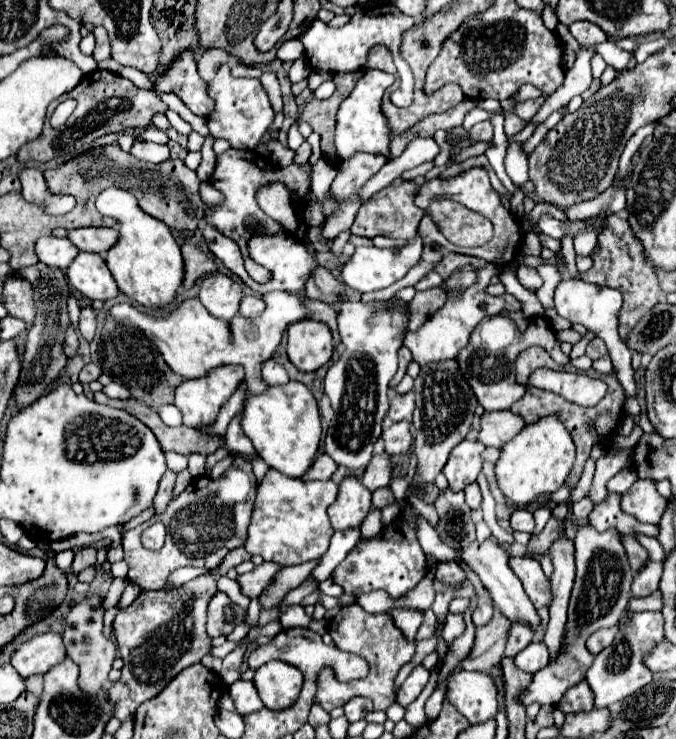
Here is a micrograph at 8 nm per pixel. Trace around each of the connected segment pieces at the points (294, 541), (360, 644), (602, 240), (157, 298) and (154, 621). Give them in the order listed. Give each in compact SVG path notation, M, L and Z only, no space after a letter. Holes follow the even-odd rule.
M270 470L258 484L258 496L248 526L248 538L244 548L250 554L258 554L264 560L274 560L284 566L302 564L320 558L330 544L334 528L326 516L326 508L336 500L338 484L326 482L302 482Z
M352 604L352 606L342 608L340 614L334 616L328 632L330 632L334 644L340 650L362 656L370 664L370 672L368 672L368 676L364 680L354 680L352 684L340 684L336 680L328 680L328 675L333 674L326 673L333 672L330 668L324 668L320 672L320 676L318 676L318 686L320 688L318 688L318 694L316 694L316 700L322 704L322 708L326 712L332 712L332 708L344 706L348 700L352 700L356 696L370 698L374 702L374 710L386 710L388 706L392 706L396 702L394 678L400 672L400 668L412 660L412 656L414 656L414 644L408 642L402 636L402 632L394 626L390 614L368 614L358 604ZM388 634L392 634L392 636L388 636Z
M608 222L608 226L600 232L598 244L590 256L594 260L594 268L582 278L600 286L610 286L622 292L624 304L620 308L620 338L628 340L628 332L638 324L638 320L658 302L660 284L656 278L656 270L644 260L644 248L640 248L636 236L632 236L632 228L626 222Z
M106 188L96 198L96 208L100 214L110 216L118 222L116 228L120 232L120 240L106 252L104 260L120 292L124 292L126 296L130 296L146 308L170 304L176 296L176 290L182 284L184 274L180 246L176 244L170 228L158 218L148 216L136 204L136 198L120 188Z
M236 548L228 552L228 558L222 560L220 568L210 570L176 590L142 592L128 608L116 614L114 636L124 668L120 680L108 690L114 718L126 720L134 716L136 708L152 696L158 696L158 692L166 688L168 680L172 680L180 670L200 662L210 652L212 640L206 634L208 602L218 592L218 576L226 576L230 568L236 568L244 560L250 560L250 554L244 548Z

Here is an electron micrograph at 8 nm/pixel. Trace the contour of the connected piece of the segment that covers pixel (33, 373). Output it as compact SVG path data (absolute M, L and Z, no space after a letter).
M42 262L24 268L18 272L22 278L30 280L34 286L34 300L36 300L36 308L38 308L38 316L34 326L28 330L28 342L26 342L26 350L22 356L22 370L20 370L20 380L14 388L14 404L20 408L26 408L28 404L34 404L50 386L50 382L54 382L62 368L66 366L66 356L62 352L62 342L64 342L64 330L70 322L68 318L68 310L66 310L66 296L70 292L66 276L62 274L62 270L58 268L50 268Z

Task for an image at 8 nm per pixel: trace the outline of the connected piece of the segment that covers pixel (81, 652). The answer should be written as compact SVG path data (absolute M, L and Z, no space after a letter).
M94 594L94 596L86 596L82 602L78 602L66 618L64 646L66 646L68 656L80 668L78 684L80 684L80 690L84 690L84 694L88 698L98 696L98 692L108 686L108 674L110 674L112 662L116 658L116 646L102 636L102 616L104 616L102 598L98 594Z

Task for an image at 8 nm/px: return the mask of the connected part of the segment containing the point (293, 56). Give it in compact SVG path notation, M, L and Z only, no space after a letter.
M298 38L288 40L278 48L278 60L282 60L282 62L294 62L300 56L304 56L304 46Z

